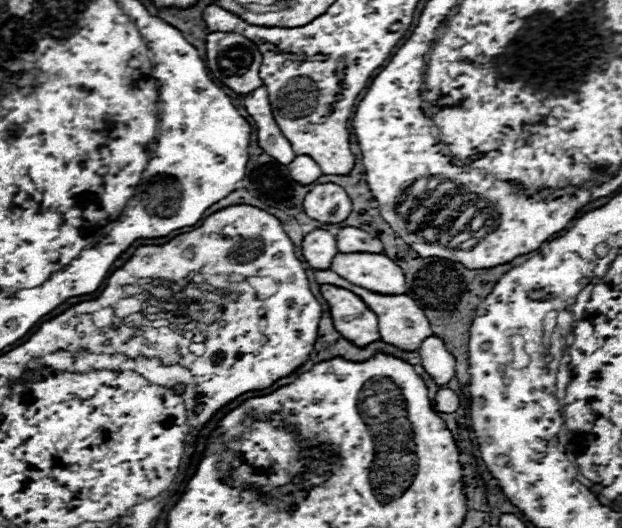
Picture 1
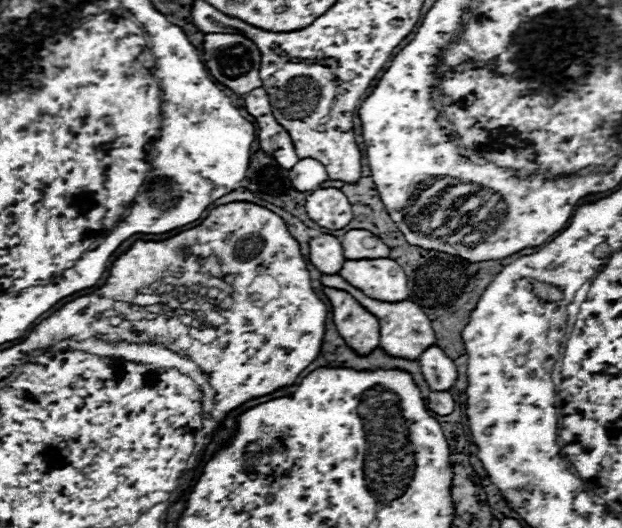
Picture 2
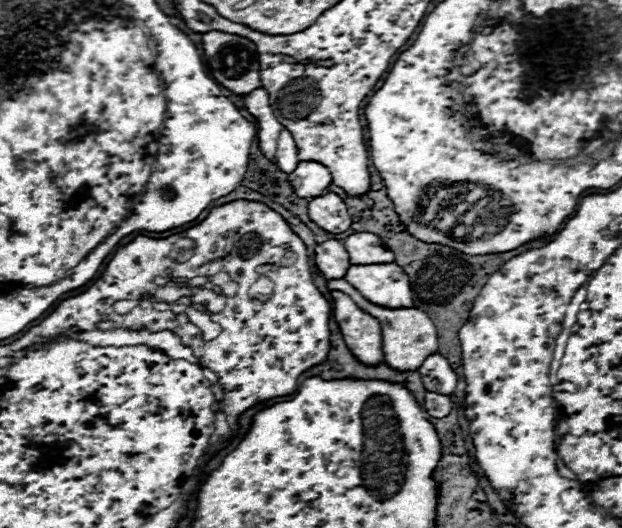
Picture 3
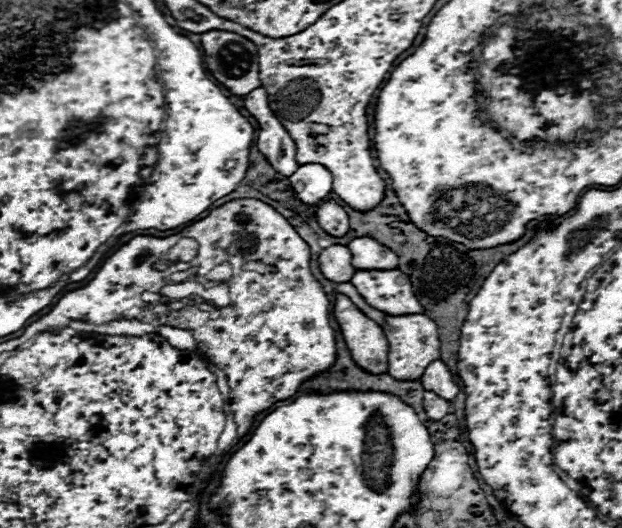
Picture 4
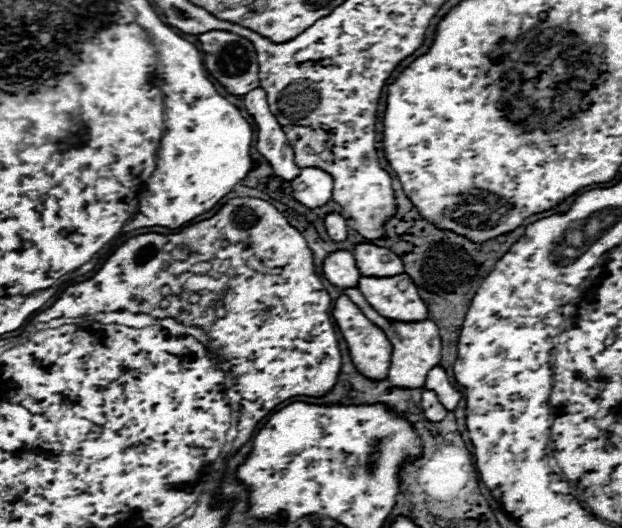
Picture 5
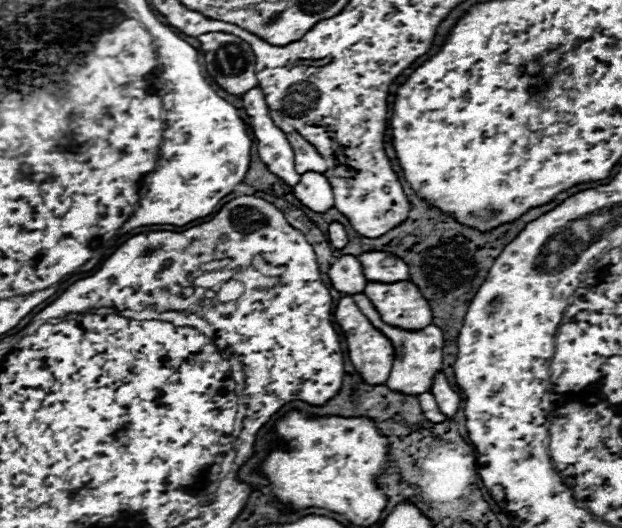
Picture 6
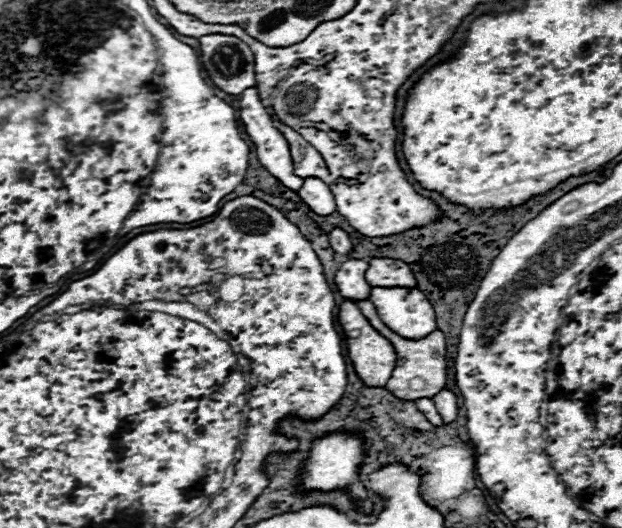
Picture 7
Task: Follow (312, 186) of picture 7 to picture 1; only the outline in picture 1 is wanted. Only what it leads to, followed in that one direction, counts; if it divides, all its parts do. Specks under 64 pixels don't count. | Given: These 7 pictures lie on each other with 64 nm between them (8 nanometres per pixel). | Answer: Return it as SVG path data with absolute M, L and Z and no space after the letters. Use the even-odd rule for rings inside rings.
M296 156L288 164L288 168L290 168L290 176L294 176L294 180L298 180L300 184L310 184L318 176L322 176L320 166L310 156Z

